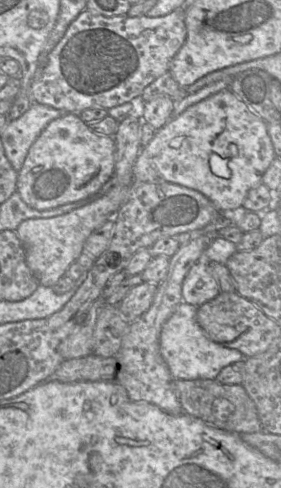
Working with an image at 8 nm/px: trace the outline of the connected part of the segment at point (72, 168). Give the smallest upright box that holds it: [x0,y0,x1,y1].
[17,113,114,209]

